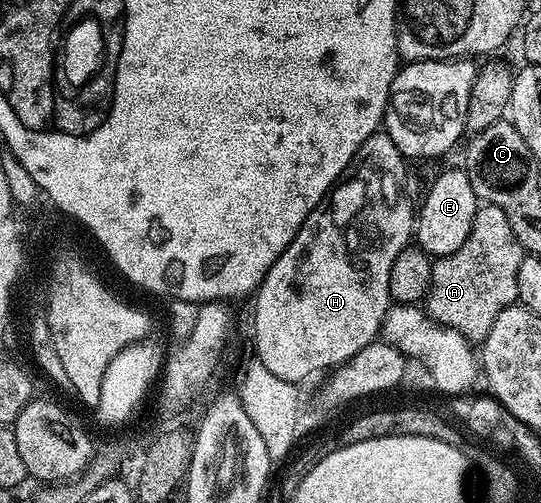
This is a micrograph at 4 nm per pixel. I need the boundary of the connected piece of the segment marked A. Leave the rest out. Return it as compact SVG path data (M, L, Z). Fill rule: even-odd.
M478 205L465 243L446 258L438 258L432 263L424 309L433 321L446 330L457 330L470 344L484 342L487 332L491 332L491 324L495 324L495 316L517 302L519 264L525 256L503 209Z

